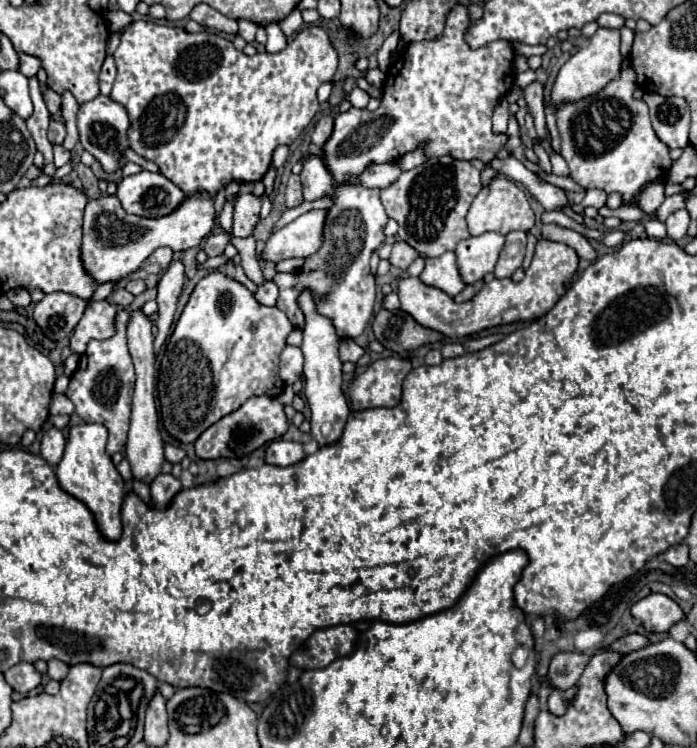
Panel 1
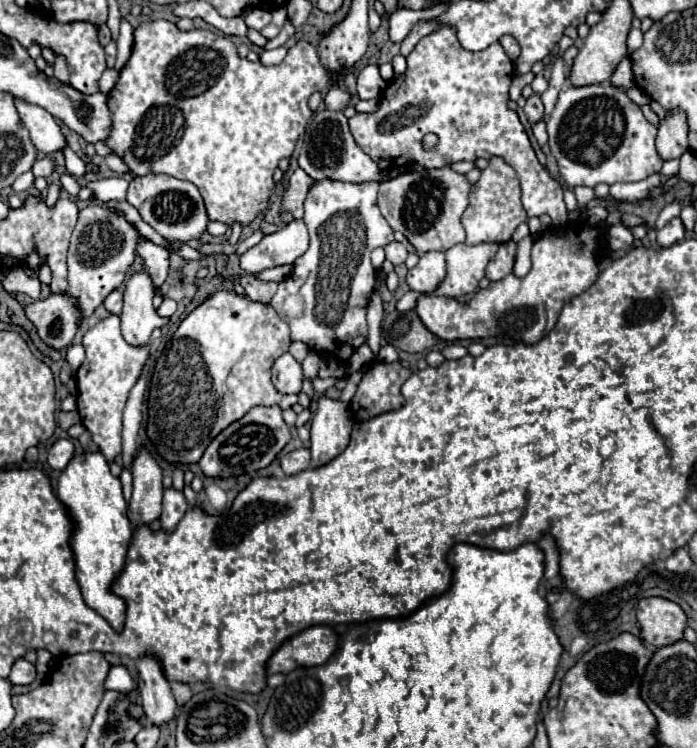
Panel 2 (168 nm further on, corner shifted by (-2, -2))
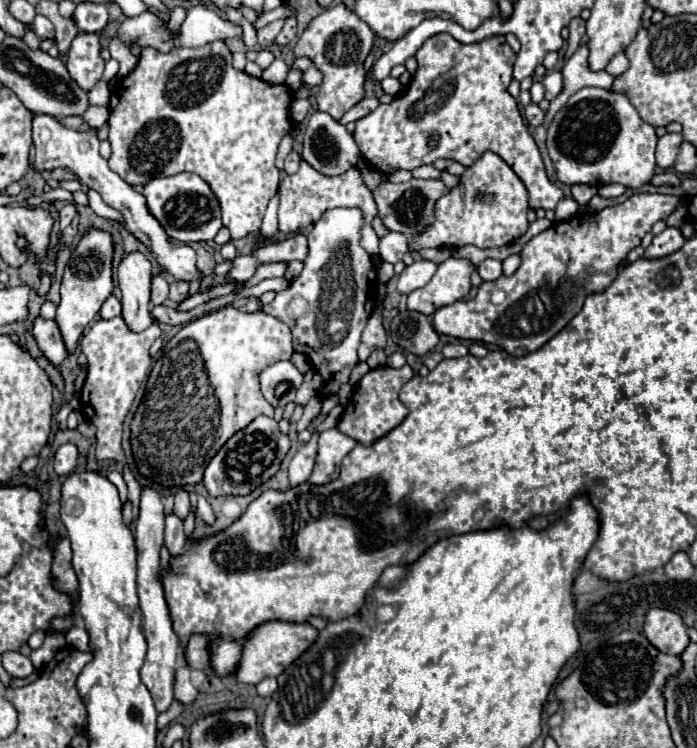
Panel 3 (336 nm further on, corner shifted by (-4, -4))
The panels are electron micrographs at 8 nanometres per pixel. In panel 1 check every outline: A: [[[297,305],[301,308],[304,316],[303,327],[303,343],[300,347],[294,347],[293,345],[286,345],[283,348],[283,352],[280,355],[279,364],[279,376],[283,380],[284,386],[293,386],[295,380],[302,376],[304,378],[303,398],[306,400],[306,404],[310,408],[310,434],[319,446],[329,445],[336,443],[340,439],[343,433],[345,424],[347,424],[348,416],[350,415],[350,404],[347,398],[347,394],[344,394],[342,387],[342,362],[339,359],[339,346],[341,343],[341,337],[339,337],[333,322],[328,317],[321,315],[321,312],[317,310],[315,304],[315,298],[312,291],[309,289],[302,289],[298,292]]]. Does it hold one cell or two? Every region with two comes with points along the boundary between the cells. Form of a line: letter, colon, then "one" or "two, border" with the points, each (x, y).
A: two, border (300, 347), (303, 355), (302, 375)

